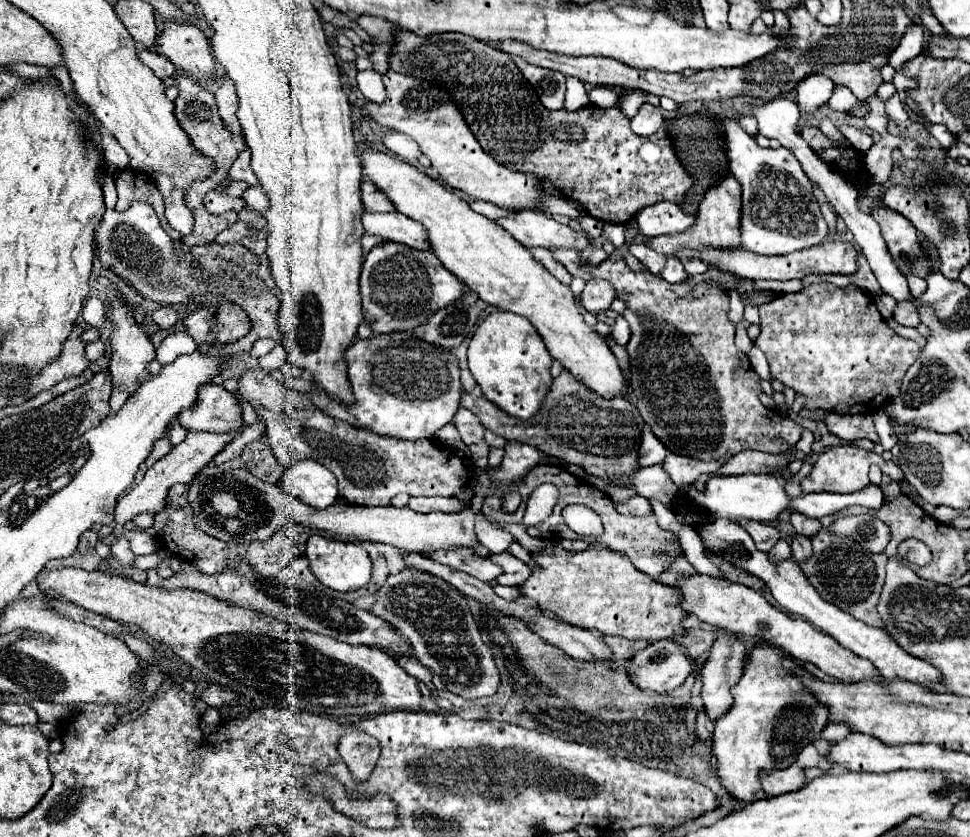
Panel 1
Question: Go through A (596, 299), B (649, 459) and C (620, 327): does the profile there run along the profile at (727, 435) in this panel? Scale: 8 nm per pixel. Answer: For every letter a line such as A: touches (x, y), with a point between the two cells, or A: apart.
A: touches (606, 281)
B: touches (657, 438)
C: touches (629, 328)

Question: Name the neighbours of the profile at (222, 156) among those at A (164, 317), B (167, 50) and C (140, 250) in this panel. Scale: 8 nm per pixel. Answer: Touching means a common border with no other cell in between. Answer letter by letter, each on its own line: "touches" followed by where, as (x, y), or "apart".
A: apart
B: touches (199, 83)
C: apart

